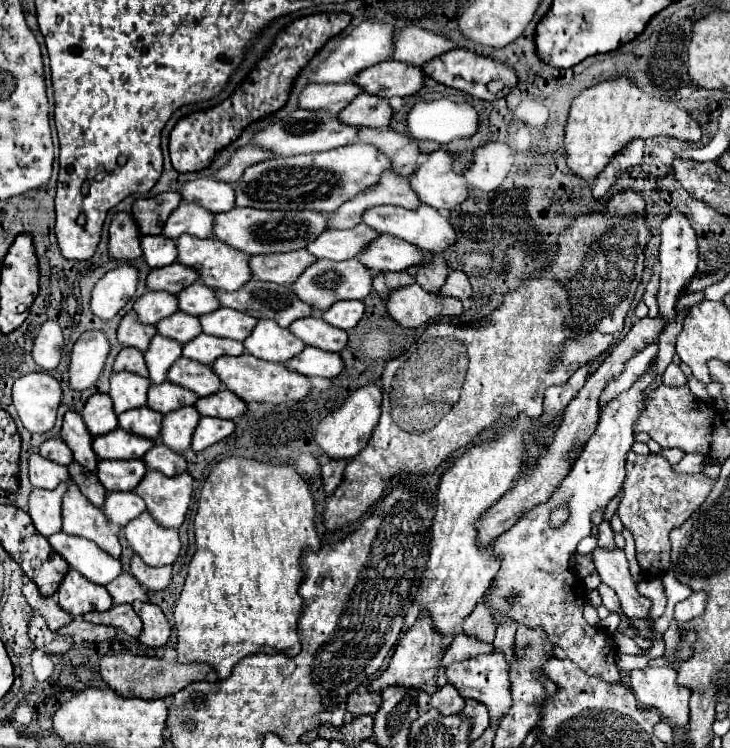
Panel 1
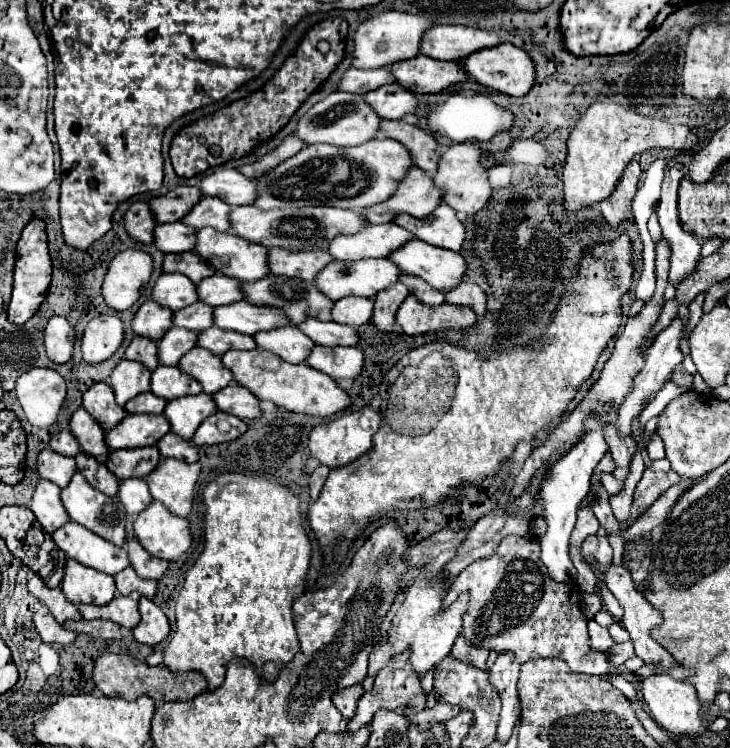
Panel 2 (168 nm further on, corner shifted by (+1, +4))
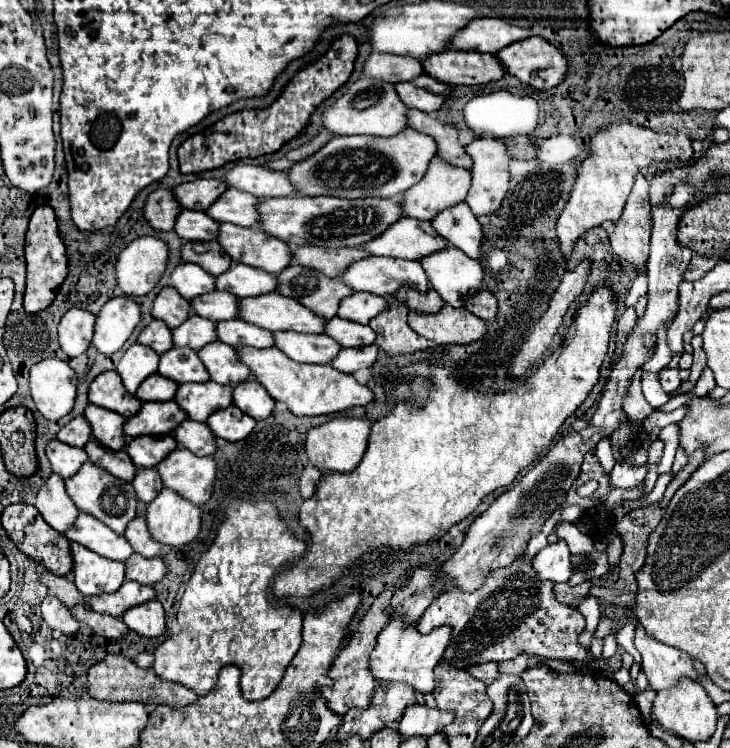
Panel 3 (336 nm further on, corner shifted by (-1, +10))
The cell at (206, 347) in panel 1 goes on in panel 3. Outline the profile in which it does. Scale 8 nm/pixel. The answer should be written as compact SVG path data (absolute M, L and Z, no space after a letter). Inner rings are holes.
M221 320L217 322L217 340L241 348L241 346L253 346L253 348L269 348L273 346L273 334L265 332L263 328L245 324L243 320Z

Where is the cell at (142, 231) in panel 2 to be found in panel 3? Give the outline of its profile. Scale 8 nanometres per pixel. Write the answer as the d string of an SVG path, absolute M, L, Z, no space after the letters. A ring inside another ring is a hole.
M155 190L147 196L143 214L153 230L173 230L181 206L175 202L171 190Z

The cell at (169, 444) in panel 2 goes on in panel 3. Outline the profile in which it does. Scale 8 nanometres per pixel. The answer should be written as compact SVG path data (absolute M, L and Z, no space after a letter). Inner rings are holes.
M183 420L175 430L173 438L177 440L179 448L187 448L197 456L211 456L215 452L215 436L209 434L209 428L201 422Z

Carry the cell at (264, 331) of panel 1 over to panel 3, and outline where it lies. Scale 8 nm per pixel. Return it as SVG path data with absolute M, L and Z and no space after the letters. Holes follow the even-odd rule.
M273 332L275 346L295 362L329 364L341 346L325 334L299 334L299 332Z

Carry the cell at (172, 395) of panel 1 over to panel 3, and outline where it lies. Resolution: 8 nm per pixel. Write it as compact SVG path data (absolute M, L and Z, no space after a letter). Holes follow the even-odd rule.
M171 348L165 352L159 360L159 374L177 382L207 382L209 374L201 360L197 358L197 352L191 348Z

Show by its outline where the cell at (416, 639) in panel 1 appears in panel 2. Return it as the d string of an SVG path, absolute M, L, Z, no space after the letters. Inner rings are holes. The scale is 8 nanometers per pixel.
M403 652L403 654L395 656L395 658L391 658L389 664L387 664L383 670L379 670L379 674L375 676L373 690L367 692L367 694L363 694L363 696L359 698L357 712L355 712L355 716L347 722L347 732L355 732L355 730L359 730L361 726L371 724L371 720L373 720L373 716L375 716L377 710L383 710L383 708L385 708L385 710L397 710L397 708L401 708L401 706L409 706L409 708L415 708L415 710L423 710L423 708L425 708L425 700L427 700L427 696L425 696L423 690L421 690L421 678L415 674L415 670L413 670L411 664L409 664L407 654Z

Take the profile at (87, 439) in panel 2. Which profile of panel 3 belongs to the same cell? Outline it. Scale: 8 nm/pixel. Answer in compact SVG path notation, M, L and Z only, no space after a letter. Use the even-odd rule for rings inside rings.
M89 404L83 412L83 416L89 420L93 438L103 444L109 450L123 450L125 448L125 436L121 432L121 424L125 422L123 416L117 412L111 412L101 406Z

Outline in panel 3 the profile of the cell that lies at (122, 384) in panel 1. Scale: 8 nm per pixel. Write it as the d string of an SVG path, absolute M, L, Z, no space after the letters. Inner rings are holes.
M133 344L123 354L117 366L117 374L121 376L125 390L133 394L145 378L157 372L157 364L159 364L159 356L149 346Z

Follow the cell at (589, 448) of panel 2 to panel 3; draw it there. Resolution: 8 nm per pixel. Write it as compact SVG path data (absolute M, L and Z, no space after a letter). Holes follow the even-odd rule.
M557 540L549 546L545 546L537 556L535 556L535 568L537 574L543 580L553 580L553 582L569 582L573 576L575 568L571 564L571 552L565 540Z

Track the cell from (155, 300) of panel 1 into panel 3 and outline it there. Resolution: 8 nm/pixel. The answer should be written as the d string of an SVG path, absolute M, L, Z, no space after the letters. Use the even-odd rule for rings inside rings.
M179 264L171 272L171 286L185 300L193 300L195 296L207 294L215 288L215 276L203 272L203 268L197 264Z

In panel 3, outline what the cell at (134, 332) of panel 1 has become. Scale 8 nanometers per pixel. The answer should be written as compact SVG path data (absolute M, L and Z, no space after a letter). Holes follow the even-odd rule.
M171 286L163 288L157 294L151 310L151 316L157 320L163 320L169 328L177 328L181 322L187 320L189 314L191 314L189 302L185 302L185 298L181 298L179 292L173 290Z

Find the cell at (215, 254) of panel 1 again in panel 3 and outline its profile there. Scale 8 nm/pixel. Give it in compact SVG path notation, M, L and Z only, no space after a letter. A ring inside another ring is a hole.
M221 224L219 246L233 258L233 262L247 264L269 274L277 274L291 262L291 248L255 228L241 228L233 224Z

